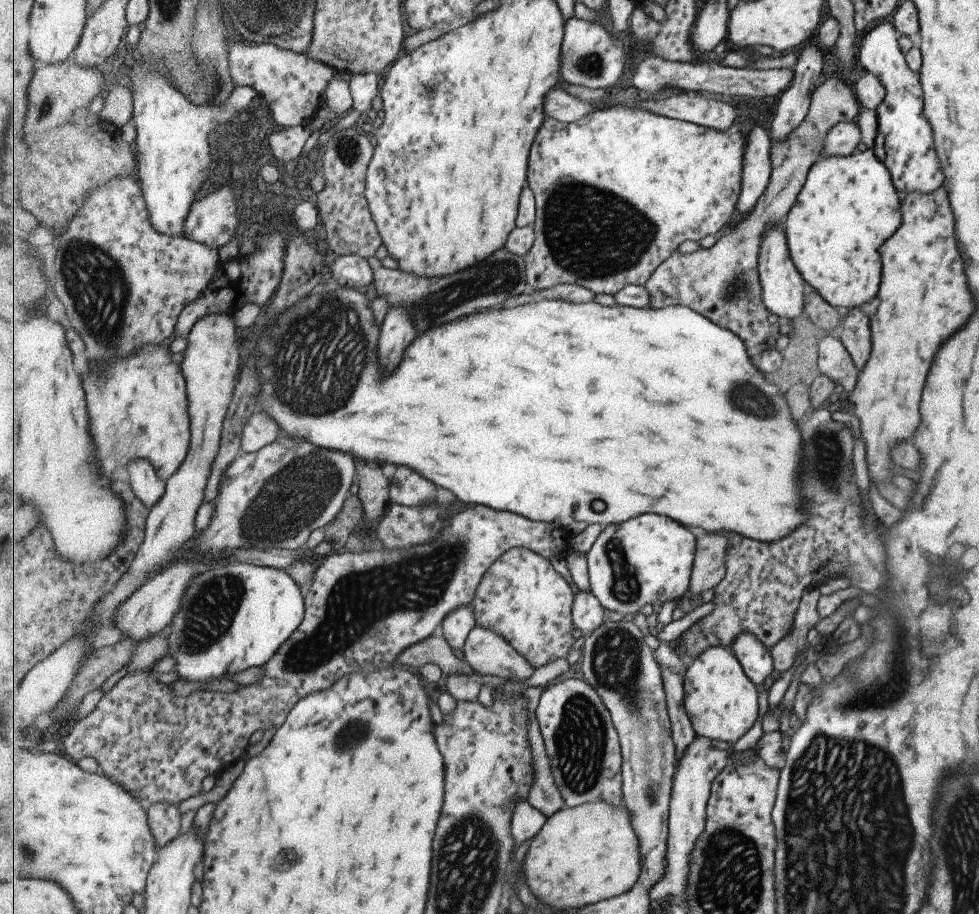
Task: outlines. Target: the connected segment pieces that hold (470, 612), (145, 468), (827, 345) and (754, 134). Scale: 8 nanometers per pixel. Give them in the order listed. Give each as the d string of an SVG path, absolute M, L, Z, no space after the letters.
M463 606L463 608L457 608L455 612L451 612L447 616L441 626L440 632L445 636L447 643L453 650L462 651L475 626L476 617L474 616L474 608Z
M133 459L126 471L135 494L149 507L153 508L166 494L167 478L160 477L149 461Z
M825 335L818 340L816 363L821 375L852 393L858 370L838 338Z
M761 126L753 127L749 135L746 163L743 164L743 195L739 200L739 212L747 218L759 198L769 188L771 180L771 139L767 130Z

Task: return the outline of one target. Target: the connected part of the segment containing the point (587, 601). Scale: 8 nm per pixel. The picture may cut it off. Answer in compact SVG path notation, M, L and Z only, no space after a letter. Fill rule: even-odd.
M579 591L575 596L574 624L579 631L593 634L605 624L609 616L593 594Z

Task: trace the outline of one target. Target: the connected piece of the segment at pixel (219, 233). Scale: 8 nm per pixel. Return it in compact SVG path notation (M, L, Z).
M226 184L194 202L183 237L215 249L229 244L237 228L237 198L233 188Z

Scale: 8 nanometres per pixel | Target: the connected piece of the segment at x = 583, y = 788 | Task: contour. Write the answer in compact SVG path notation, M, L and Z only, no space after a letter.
M571 678L547 687L537 708L537 718L553 778L566 807L574 808L599 800L621 806L624 803L622 740L610 710L594 686L585 679Z

